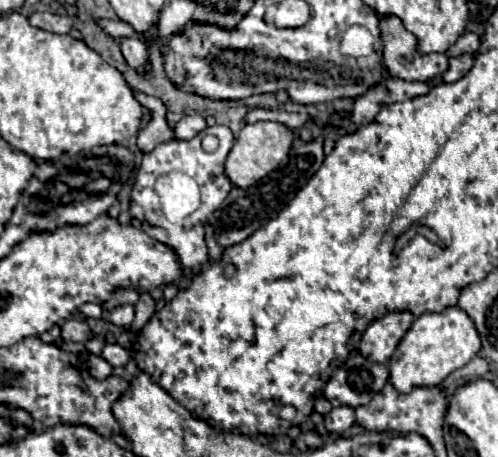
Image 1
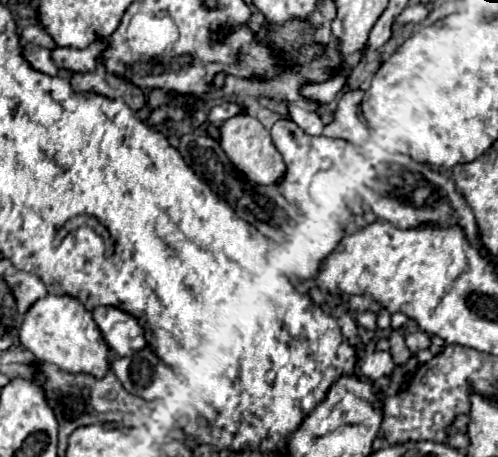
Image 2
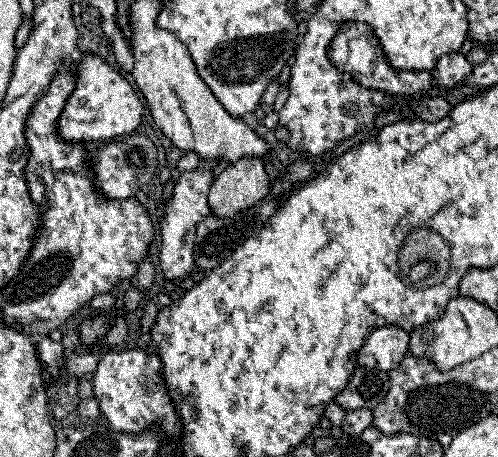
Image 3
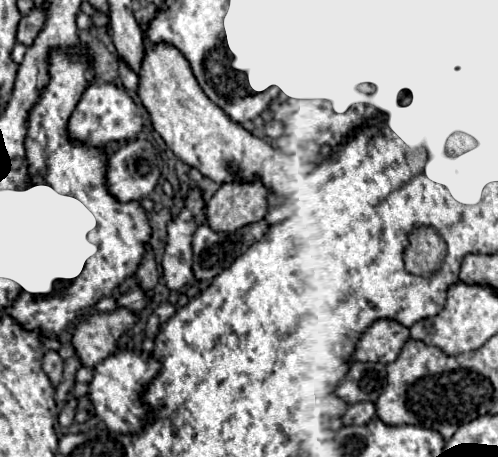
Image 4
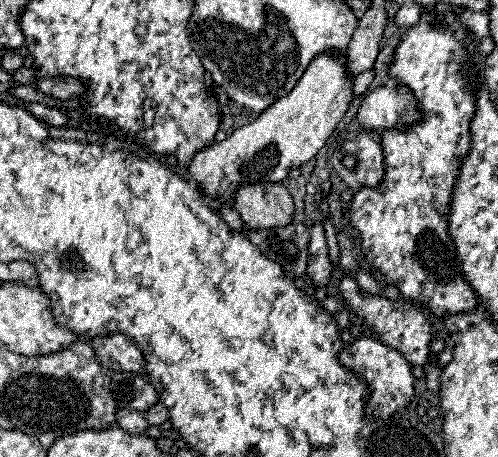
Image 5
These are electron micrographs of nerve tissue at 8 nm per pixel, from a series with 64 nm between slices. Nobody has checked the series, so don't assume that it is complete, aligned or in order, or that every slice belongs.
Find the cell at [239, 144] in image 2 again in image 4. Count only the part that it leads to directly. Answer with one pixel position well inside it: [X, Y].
[236, 204]

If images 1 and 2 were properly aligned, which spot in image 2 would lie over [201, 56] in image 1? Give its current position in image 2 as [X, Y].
[302, 47]

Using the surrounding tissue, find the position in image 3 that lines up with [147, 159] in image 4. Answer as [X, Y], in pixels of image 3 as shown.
[146, 151]

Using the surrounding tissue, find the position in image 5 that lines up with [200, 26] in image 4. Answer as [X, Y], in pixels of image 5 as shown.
[298, 18]

